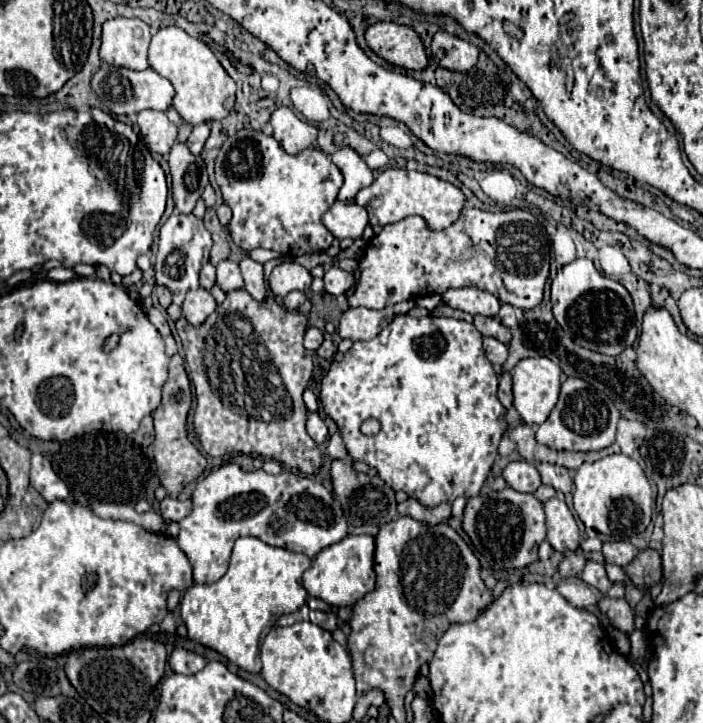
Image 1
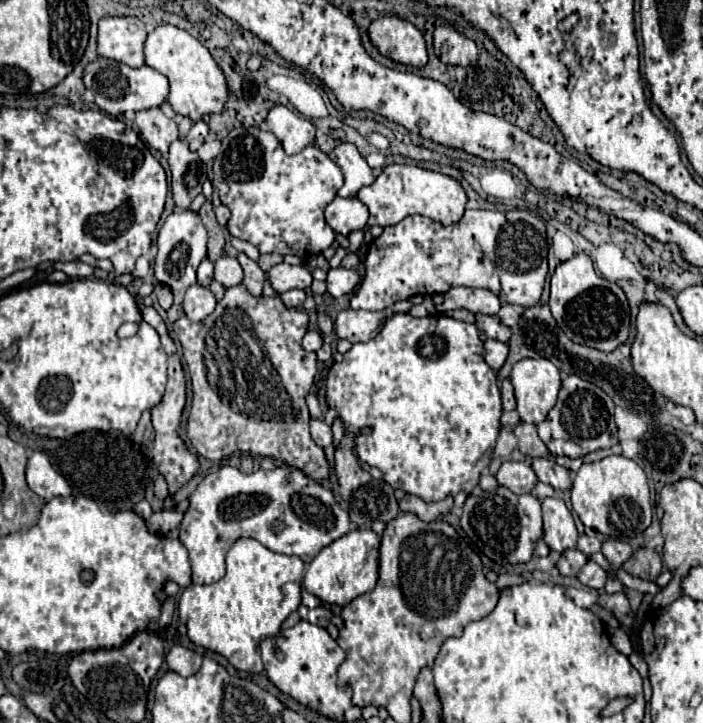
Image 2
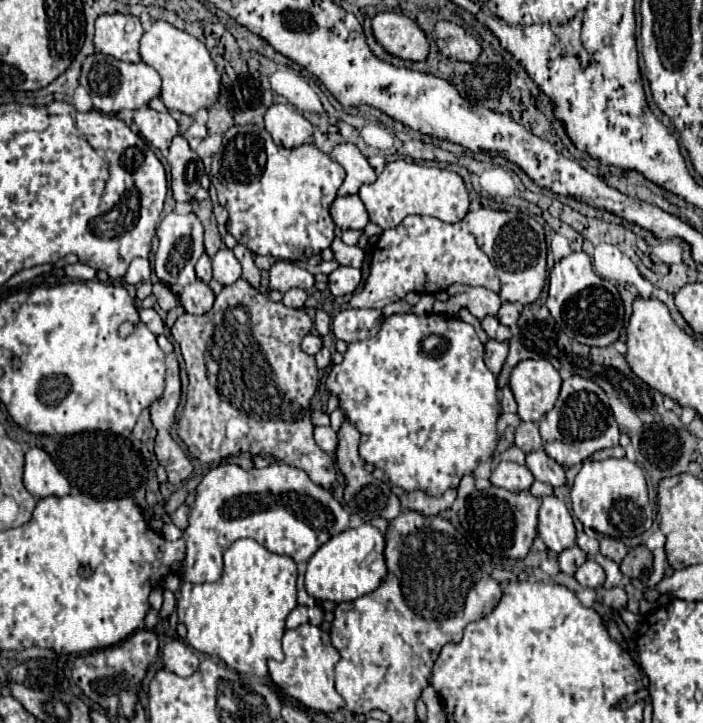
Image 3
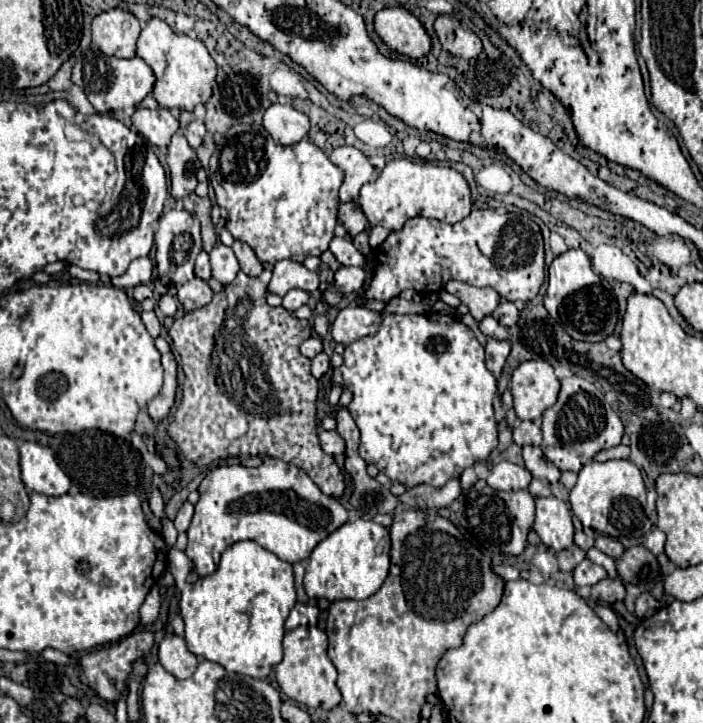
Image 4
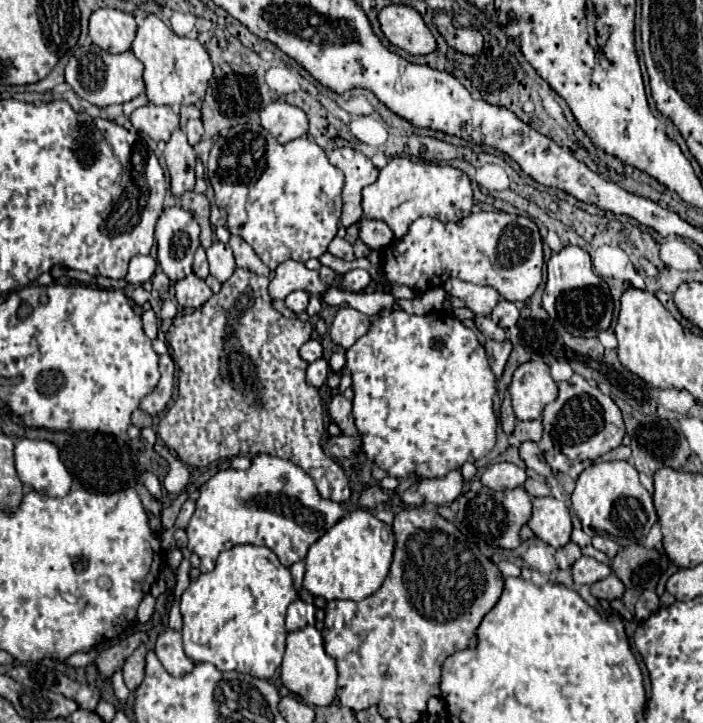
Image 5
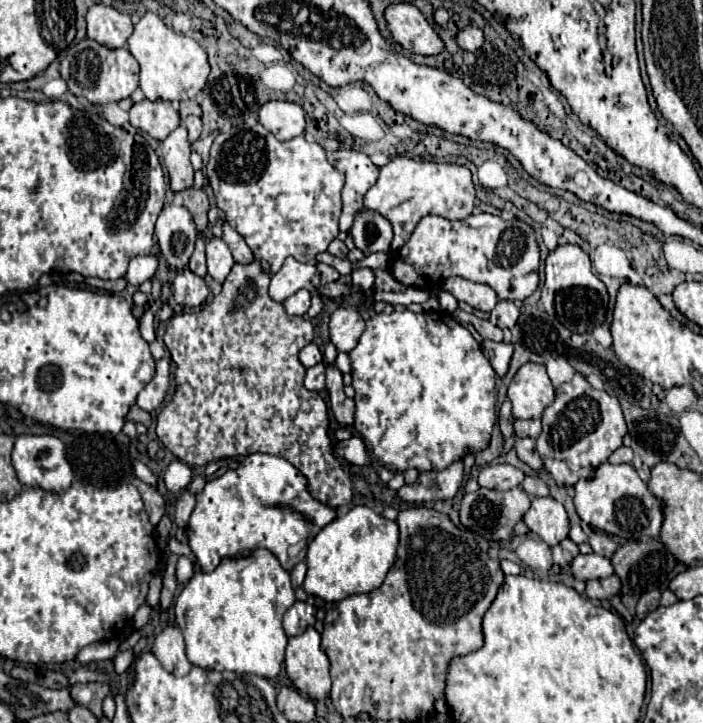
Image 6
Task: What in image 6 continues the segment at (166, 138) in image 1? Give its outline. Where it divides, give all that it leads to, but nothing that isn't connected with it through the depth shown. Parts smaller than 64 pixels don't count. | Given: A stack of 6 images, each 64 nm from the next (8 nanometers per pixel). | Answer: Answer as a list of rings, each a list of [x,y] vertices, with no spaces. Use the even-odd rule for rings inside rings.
[[[136,102],[130,110],[130,124],[156,140],[164,140],[176,126],[180,118],[170,102]]]

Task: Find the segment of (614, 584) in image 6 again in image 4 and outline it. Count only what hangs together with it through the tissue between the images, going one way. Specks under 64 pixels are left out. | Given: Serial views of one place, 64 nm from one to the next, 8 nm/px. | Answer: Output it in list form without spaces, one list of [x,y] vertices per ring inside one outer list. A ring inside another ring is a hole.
[[[606,578],[606,580],[600,580],[598,584],[592,586],[592,598],[606,602],[606,604],[620,602],[620,600],[624,600],[624,596],[626,596],[626,590],[620,580]]]

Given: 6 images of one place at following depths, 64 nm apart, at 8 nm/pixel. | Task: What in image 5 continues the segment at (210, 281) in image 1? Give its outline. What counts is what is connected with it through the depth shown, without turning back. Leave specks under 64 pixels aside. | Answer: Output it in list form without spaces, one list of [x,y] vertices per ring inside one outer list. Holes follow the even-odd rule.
[[[200,246],[196,250],[196,256],[194,256],[194,274],[200,276],[200,278],[206,278],[210,272],[208,272],[208,260],[206,260],[206,252],[204,248]]]

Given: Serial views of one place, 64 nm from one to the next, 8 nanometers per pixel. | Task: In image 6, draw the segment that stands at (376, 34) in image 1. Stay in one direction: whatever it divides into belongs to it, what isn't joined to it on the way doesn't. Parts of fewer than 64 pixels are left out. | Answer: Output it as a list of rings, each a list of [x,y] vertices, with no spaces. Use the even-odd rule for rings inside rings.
[[[406,2],[390,4],[384,10],[384,20],[392,40],[400,44],[404,50],[422,56],[434,56],[444,50],[442,40],[430,28],[430,24],[416,6]]]

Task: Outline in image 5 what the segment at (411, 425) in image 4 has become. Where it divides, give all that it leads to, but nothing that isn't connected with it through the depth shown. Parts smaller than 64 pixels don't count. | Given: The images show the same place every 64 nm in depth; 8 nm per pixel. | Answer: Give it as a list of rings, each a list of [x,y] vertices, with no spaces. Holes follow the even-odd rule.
[[[394,308],[388,316],[376,318],[372,322],[370,332],[364,334],[352,348],[346,350],[346,366],[342,368],[342,372],[348,372],[352,376],[352,390],[354,390],[352,414],[356,418],[356,428],[358,428],[360,438],[362,438],[362,452],[370,462],[384,468],[388,472],[388,476],[408,478],[410,474],[416,474],[416,478],[420,478],[420,480],[444,478],[448,472],[460,470],[464,462],[474,462],[474,460],[486,456],[496,444],[498,420],[496,420],[496,414],[492,410],[492,400],[496,394],[496,378],[488,366],[486,352],[480,346],[476,334],[470,328],[466,328],[460,320],[452,318],[452,314],[448,314],[448,312],[430,312],[424,316],[414,316],[414,314],[406,314],[400,308]]]

